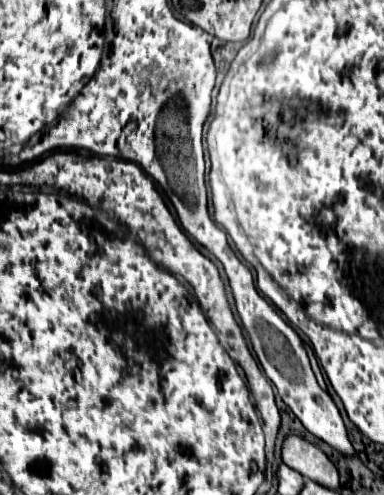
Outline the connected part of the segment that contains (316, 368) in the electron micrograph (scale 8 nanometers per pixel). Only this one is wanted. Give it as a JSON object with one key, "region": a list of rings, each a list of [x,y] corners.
{"region":[[[304,342],[304,347],[306,349],[306,352],[307,352],[308,358],[310,360],[312,370],[315,374],[315,377],[316,377],[319,385],[322,387],[322,389],[327,390],[327,386],[326,386],[326,383],[324,381],[320,365],[317,361],[317,358],[315,356],[315,353],[314,353],[312,347],[309,344],[307,344],[306,342]]]}

